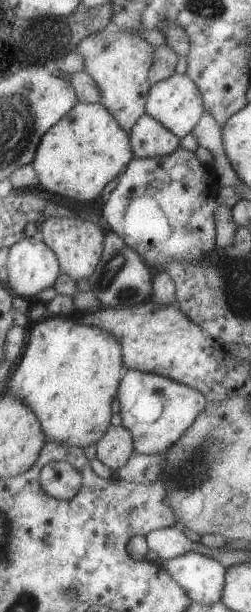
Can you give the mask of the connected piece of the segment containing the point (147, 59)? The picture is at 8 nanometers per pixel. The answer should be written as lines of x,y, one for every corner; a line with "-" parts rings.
104,29
83,38
76,48
84,57
85,71
101,90
101,103
128,134
145,113
151,85
172,76
179,59
177,51
167,44
156,47
137,32
134,30
110,32

